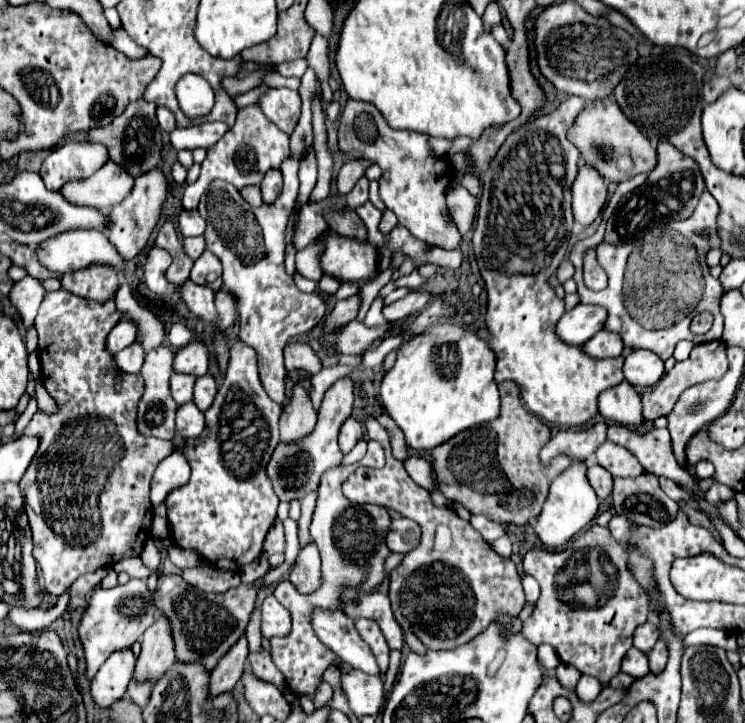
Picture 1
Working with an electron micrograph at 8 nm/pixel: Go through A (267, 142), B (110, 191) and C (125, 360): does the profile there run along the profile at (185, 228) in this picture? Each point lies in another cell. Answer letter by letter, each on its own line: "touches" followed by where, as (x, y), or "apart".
A: touches (189, 209)
B: apart
C: apart

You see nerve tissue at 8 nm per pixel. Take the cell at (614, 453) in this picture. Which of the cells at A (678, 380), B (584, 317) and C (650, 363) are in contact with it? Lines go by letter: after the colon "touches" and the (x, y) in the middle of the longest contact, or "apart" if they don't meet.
A: apart
B: apart
C: apart

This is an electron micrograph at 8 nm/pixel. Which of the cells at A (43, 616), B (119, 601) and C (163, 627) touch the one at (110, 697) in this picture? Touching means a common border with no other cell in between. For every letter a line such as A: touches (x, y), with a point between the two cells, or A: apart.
A: apart
B: touches (106, 660)
C: touches (134, 667)

